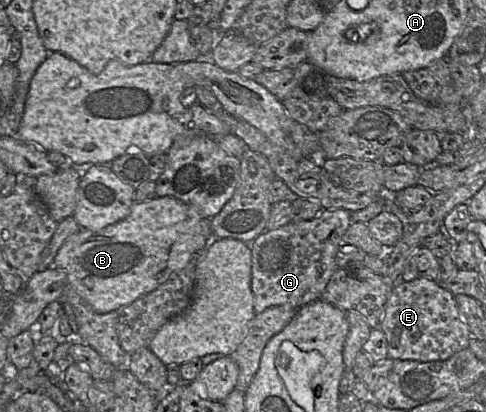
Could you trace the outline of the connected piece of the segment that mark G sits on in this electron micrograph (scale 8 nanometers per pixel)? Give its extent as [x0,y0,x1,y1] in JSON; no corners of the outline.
[251,209,352,312]

